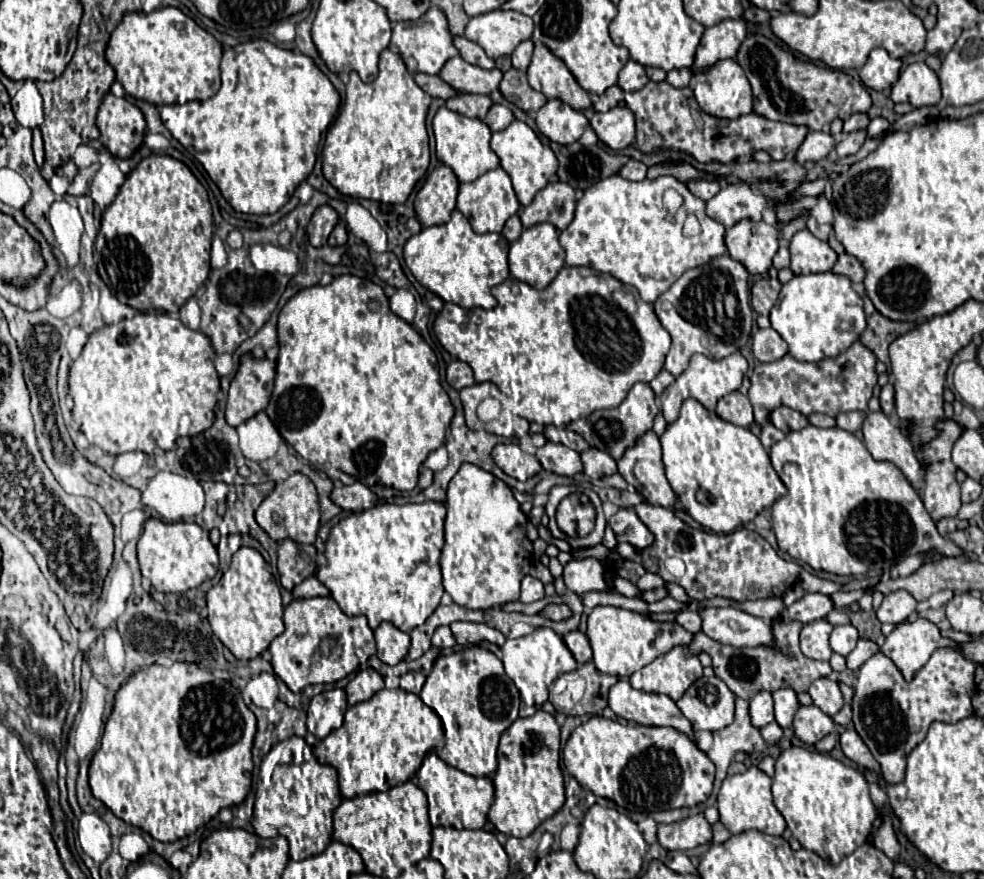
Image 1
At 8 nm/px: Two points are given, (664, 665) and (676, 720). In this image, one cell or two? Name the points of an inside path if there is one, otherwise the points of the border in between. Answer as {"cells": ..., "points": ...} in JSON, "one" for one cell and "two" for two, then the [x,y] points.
{"cells":"two","points":[[628,679],[629,684],[637,690],[666,694],[676,701]]}

